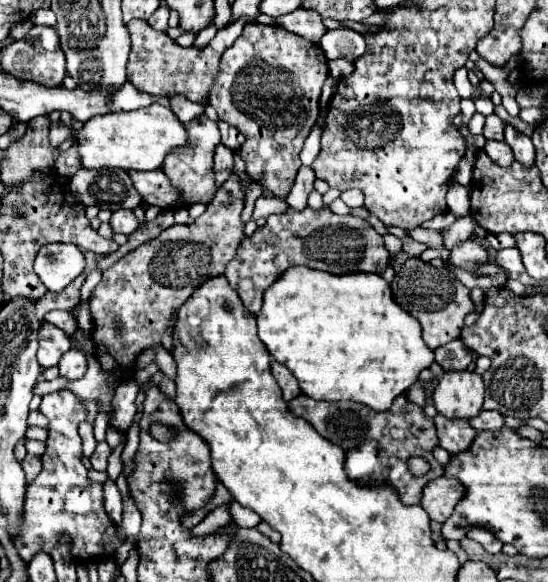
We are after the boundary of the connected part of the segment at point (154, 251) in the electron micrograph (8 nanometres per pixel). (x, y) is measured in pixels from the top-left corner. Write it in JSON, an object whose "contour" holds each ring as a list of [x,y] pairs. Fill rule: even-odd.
{"contour":[[[234,179],[234,185],[218,187],[214,199],[194,223],[164,229],[156,239],[142,243],[102,273],[102,281],[90,295],[94,320],[92,339],[96,359],[112,381],[134,381],[138,357],[146,349],[162,343],[162,335],[170,321],[176,321],[180,305],[204,281],[224,273],[244,239],[242,209],[244,191]]]}

